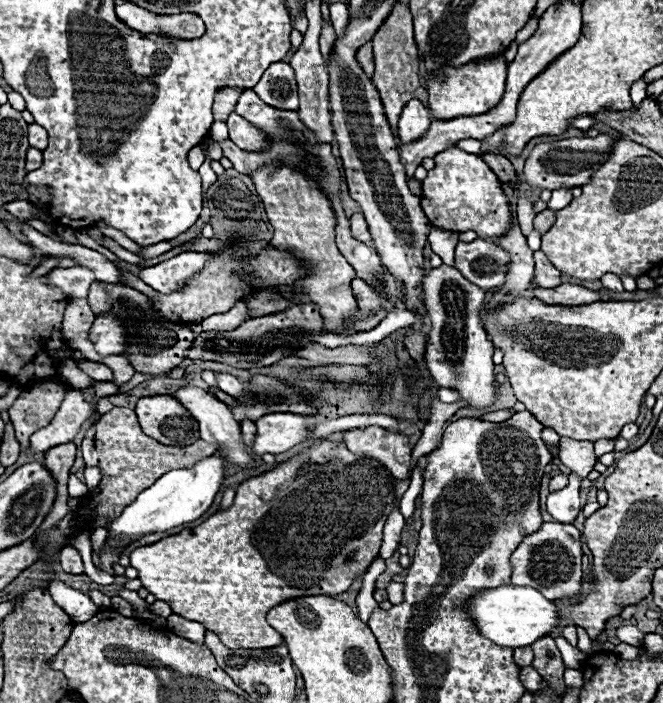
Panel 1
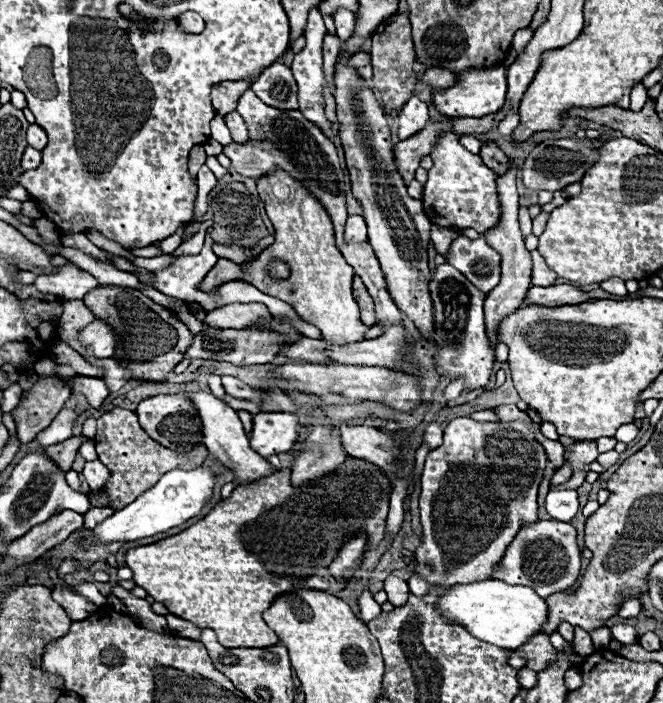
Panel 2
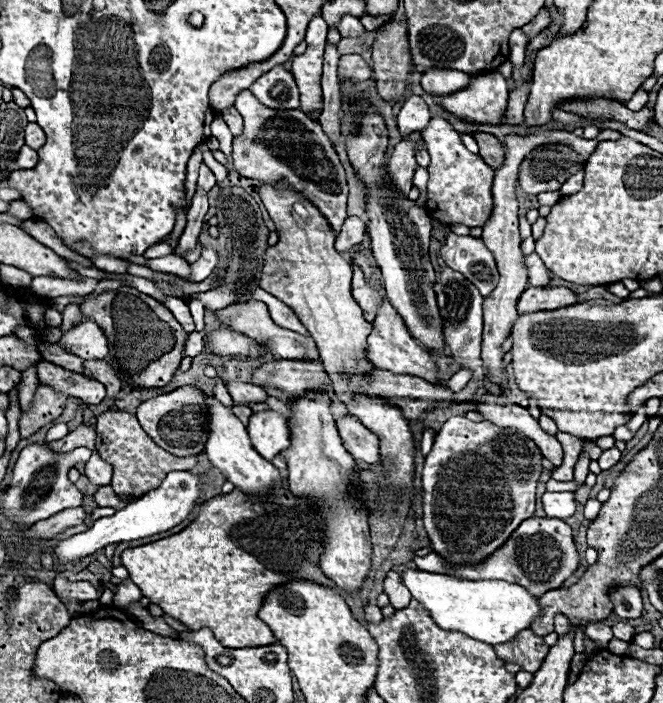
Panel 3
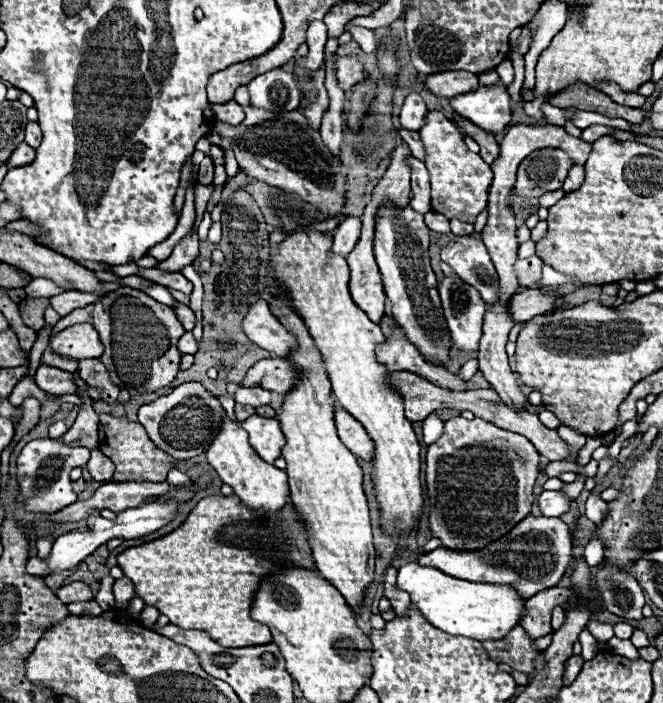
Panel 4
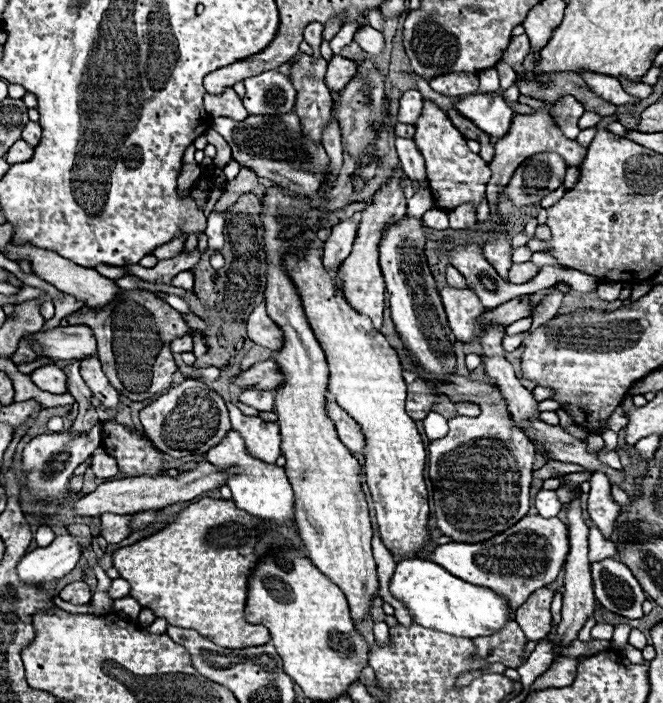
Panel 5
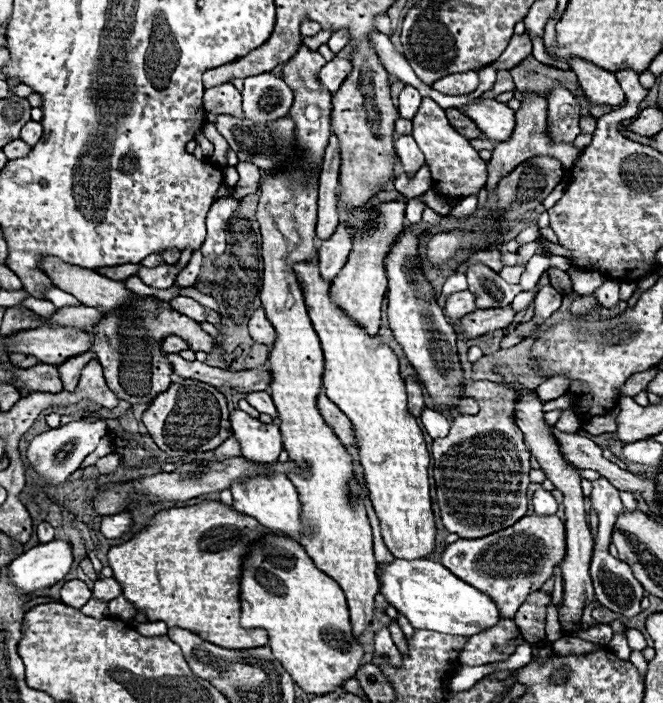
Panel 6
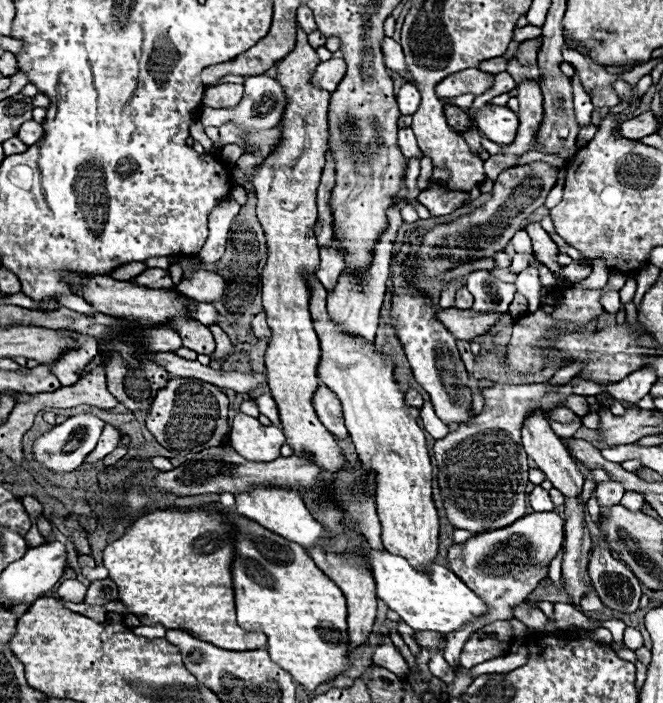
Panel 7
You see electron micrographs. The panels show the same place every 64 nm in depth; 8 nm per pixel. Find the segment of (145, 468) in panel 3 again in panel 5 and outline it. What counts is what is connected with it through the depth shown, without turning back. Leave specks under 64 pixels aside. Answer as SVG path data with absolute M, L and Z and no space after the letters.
M104 422L102 444L106 452L118 460L120 472L128 476L162 472L162 452L156 450L140 430L116 422Z

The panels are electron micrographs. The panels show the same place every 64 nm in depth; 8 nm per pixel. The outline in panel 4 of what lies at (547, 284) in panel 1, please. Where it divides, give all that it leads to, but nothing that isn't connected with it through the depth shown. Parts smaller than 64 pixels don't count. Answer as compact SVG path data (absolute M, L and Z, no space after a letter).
M532 256L528 260L516 260L514 270L516 270L520 284L530 286L536 280L540 280L540 276L542 276L542 260L538 256Z

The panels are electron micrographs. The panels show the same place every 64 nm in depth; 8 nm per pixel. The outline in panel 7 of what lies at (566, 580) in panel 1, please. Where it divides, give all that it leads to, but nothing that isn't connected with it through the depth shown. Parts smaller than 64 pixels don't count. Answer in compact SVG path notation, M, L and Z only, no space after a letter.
M532 512L514 524L486 532L470 538L464 544L454 544L448 550L450 570L458 574L488 606L488 612L480 618L472 618L460 630L446 636L444 658L450 666L458 666L458 656L464 648L464 642L486 624L496 620L510 620L512 608L526 600L526 596L538 586L540 580L546 578L550 560L558 554L564 542L564 520L556 512Z

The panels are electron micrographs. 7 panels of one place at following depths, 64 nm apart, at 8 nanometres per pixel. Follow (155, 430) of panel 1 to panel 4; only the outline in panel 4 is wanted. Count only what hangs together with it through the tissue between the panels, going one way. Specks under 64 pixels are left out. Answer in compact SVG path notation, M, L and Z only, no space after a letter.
M184 382L170 394L144 404L138 410L138 422L146 428L150 440L176 460L186 460L208 450L218 436L224 422L224 408L216 396L212 396L200 382Z

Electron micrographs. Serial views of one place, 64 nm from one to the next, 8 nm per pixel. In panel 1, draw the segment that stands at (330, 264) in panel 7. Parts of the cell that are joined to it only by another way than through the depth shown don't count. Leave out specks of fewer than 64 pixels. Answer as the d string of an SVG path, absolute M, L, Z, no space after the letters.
M360 212L350 218L350 232L360 242L370 242L372 240L370 232L368 232L368 226L366 226L366 220L364 220L364 216Z

